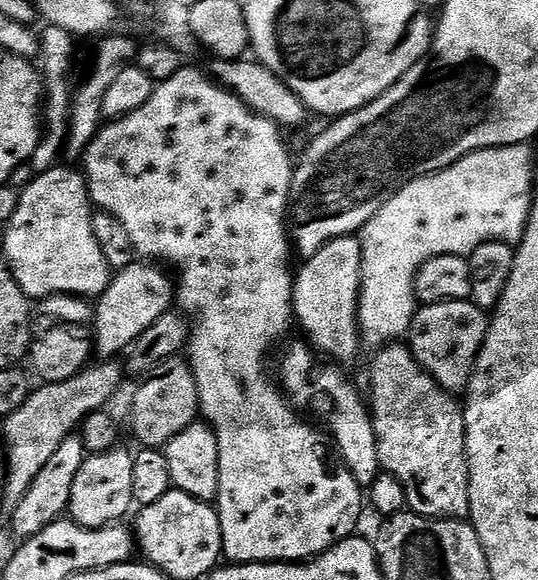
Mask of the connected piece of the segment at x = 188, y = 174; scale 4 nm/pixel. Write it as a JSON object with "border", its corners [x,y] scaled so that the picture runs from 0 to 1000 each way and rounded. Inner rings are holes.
{"border":[[[340,114],[327,128],[320,128],[320,134],[299,140],[288,150],[283,169],[275,169],[275,176],[268,176],[268,183],[260,183],[260,190],[245,190],[245,197],[225,200],[221,207],[206,207],[191,212],[190,219],[182,222],[182,229],[175,233],[175,243],[160,253],[156,264],[156,278],[160,276],[160,290],[156,288],[156,302],[160,305],[160,319],[167,329],[167,350],[175,353],[177,360],[208,369],[208,376],[217,376],[227,388],[238,395],[238,405],[245,409],[245,424],[253,424],[257,441],[270,445],[279,452],[299,452],[303,457],[318,455],[320,460],[331,462],[331,490],[327,483],[327,524],[333,533],[348,547],[368,545],[361,552],[361,566],[351,567],[349,572],[349,626],[357,645],[364,652],[364,666],[368,667],[368,702],[374,716],[379,719],[381,729],[388,731],[398,740],[398,755],[401,760],[401,778],[405,783],[405,838],[401,843],[401,874],[405,879],[405,891],[409,893],[409,907],[413,909],[413,955],[414,960],[429,972],[543,972],[565,966],[582,966],[584,960],[593,959],[597,952],[608,952],[617,941],[630,938],[634,931],[645,931],[649,924],[660,922],[667,916],[665,895],[673,890],[673,869],[677,876],[677,848],[667,841],[662,824],[651,816],[649,807],[641,803],[626,803],[628,807],[613,809],[613,800],[606,795],[606,779],[599,774],[599,752],[576,731],[567,731],[559,724],[563,719],[558,716],[556,705],[548,703],[539,695],[530,676],[515,660],[509,662],[502,657],[502,641],[494,636],[494,612],[509,600],[509,591],[537,569],[539,559],[543,566],[543,553],[546,552],[546,478],[550,474],[548,464],[539,464],[539,434],[543,441],[543,416],[535,398],[535,367],[539,364],[539,322],[546,312],[548,284],[539,283],[539,262],[532,257],[532,248],[524,243],[526,229],[520,226],[519,216],[506,212],[504,207],[493,207],[489,200],[478,200],[474,193],[465,188],[454,176],[446,176],[446,169],[439,169],[435,160],[420,152],[414,152],[403,138],[383,131],[368,117],[353,117],[353,114]]]}

